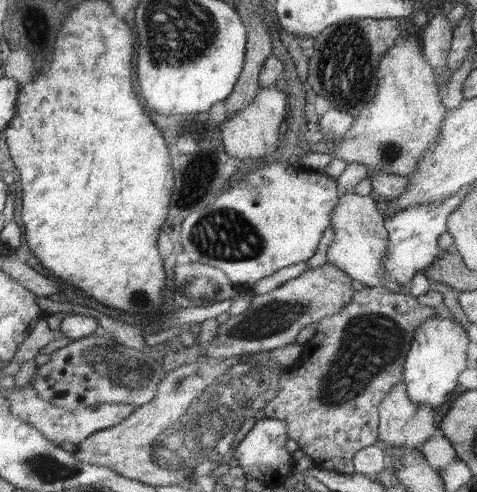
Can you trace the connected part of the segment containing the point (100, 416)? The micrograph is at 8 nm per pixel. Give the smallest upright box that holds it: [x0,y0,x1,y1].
[5,383,136,447]

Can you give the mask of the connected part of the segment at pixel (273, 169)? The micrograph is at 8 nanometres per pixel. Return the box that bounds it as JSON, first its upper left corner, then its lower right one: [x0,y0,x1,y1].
[182,162,339,290]

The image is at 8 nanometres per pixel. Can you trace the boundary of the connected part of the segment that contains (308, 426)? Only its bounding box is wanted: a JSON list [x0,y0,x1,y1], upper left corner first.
[262,286,436,475]

